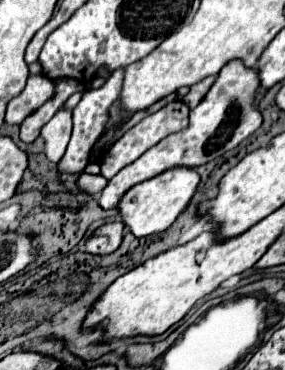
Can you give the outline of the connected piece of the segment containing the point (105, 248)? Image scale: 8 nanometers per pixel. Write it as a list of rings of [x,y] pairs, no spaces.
[[[120,222],[100,226],[88,238],[86,252],[90,252],[90,254],[110,254],[110,252],[114,252],[122,242],[122,232],[124,232],[124,226]]]

